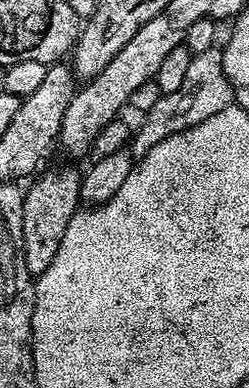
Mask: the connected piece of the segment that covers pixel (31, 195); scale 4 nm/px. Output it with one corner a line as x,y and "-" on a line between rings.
57,166
54,170
48,170
38,173
28,183
28,185
30,184
29,190
27,186
24,191
23,252
27,260
27,268
34,276
39,276
43,272
47,272
47,268
51,268
51,260
55,260
55,252
59,252
63,232
67,232
67,224
71,224
71,220
83,202
81,199
83,175
81,170
77,171
73,166

